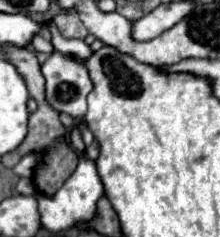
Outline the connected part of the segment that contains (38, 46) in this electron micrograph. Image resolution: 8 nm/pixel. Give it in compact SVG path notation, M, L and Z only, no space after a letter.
M34 35L30 47L32 47L34 51L40 51L40 53L52 53L52 51L54 51L48 35L46 35L46 37L44 37L44 35Z

